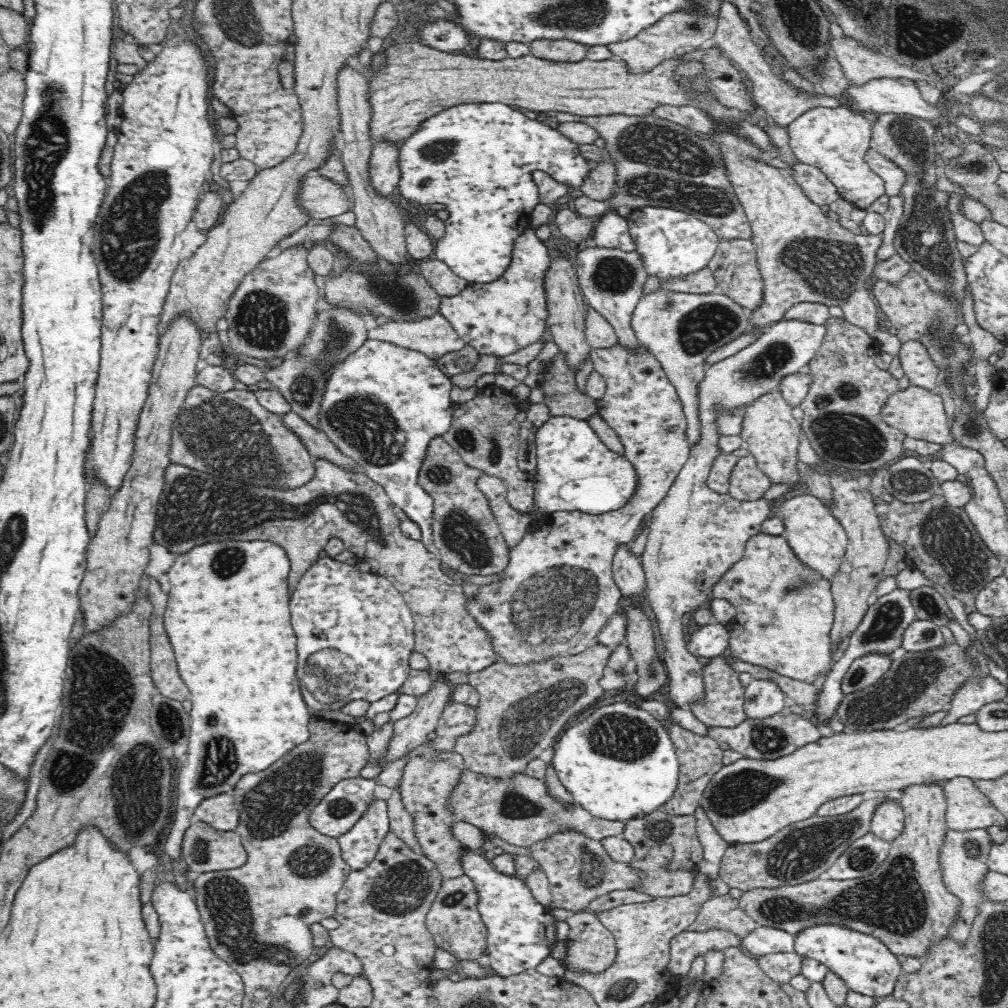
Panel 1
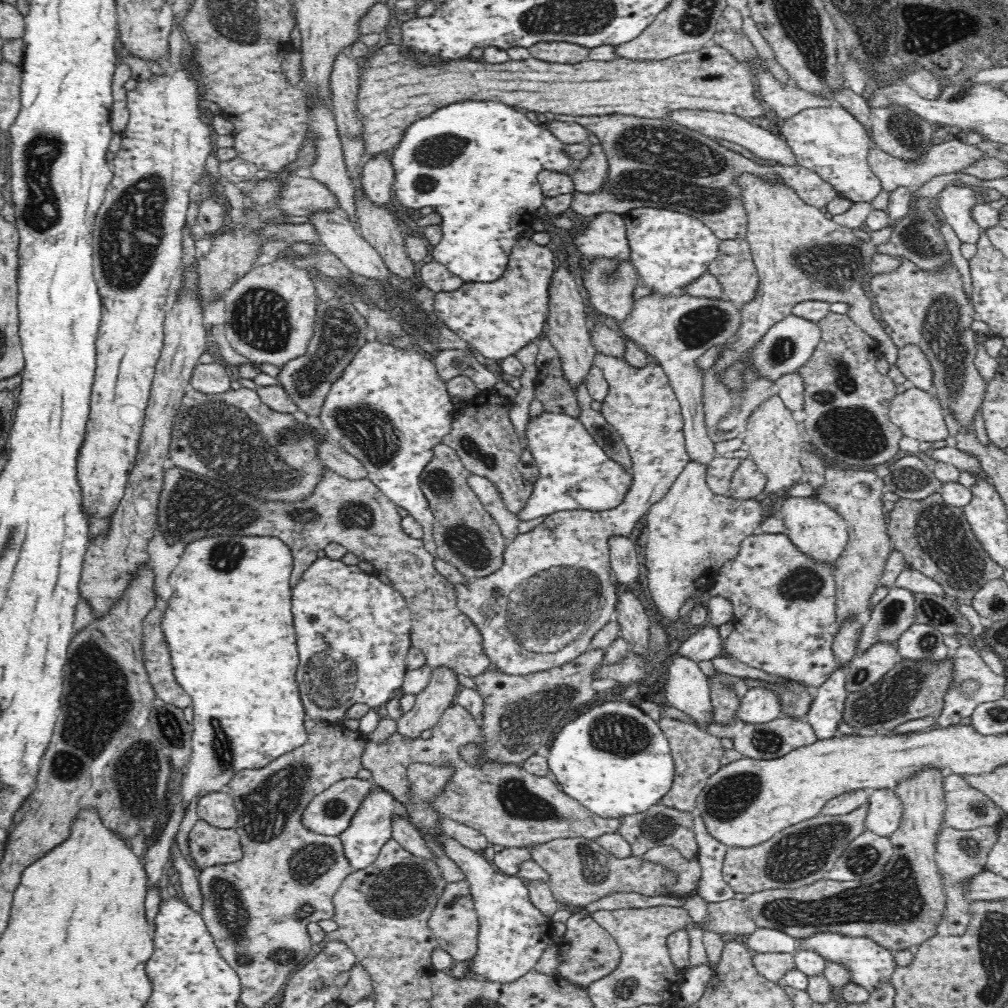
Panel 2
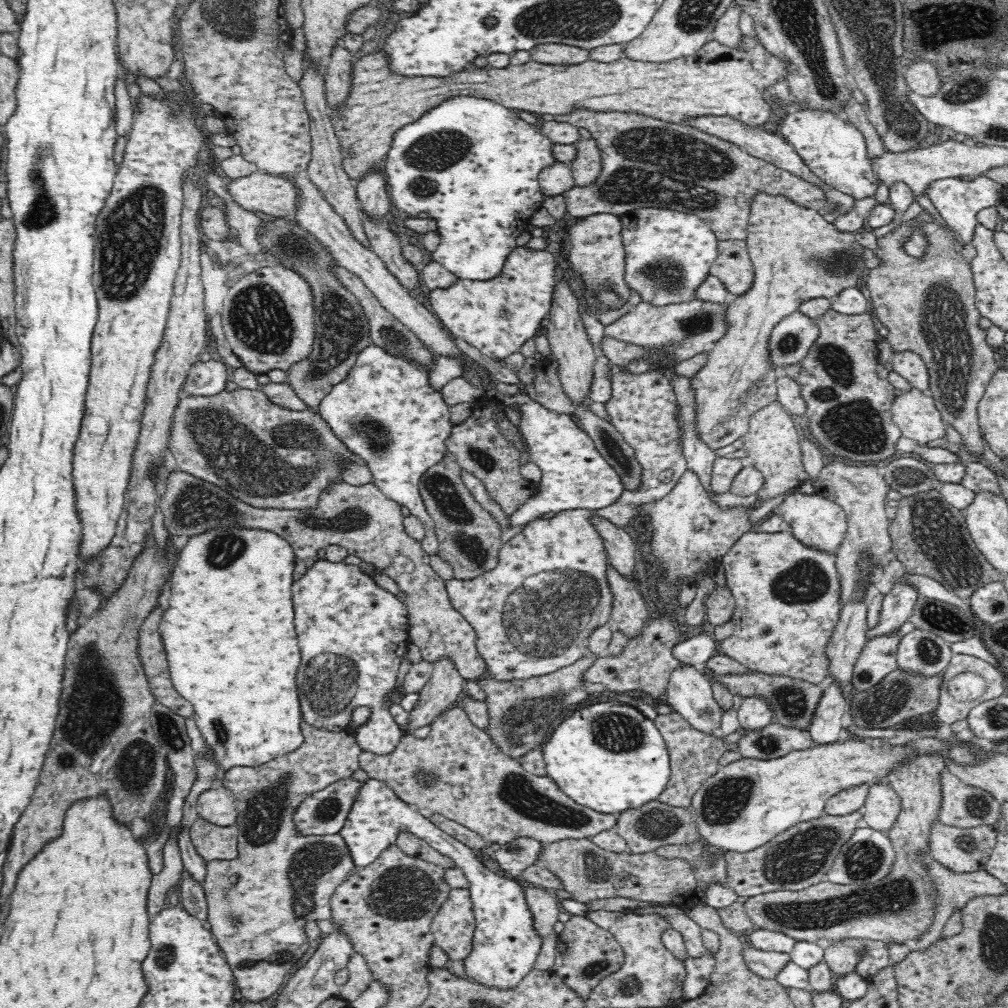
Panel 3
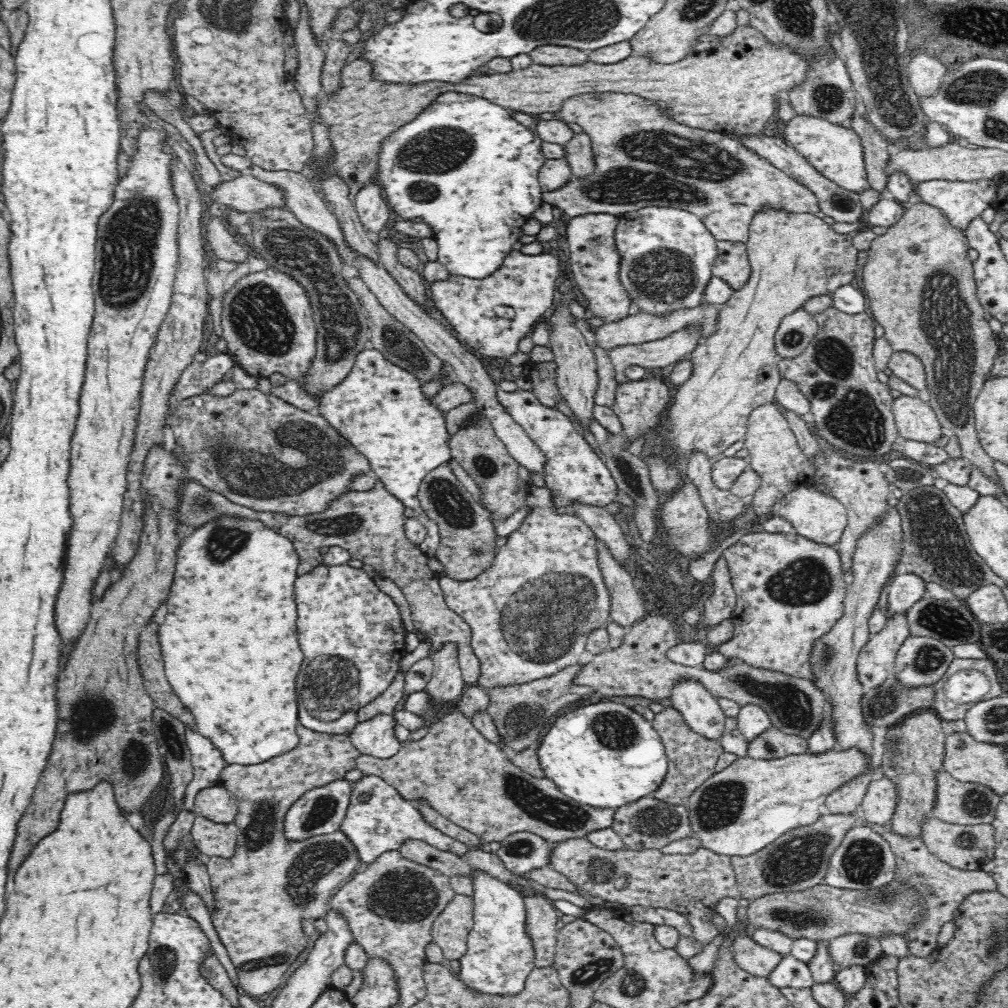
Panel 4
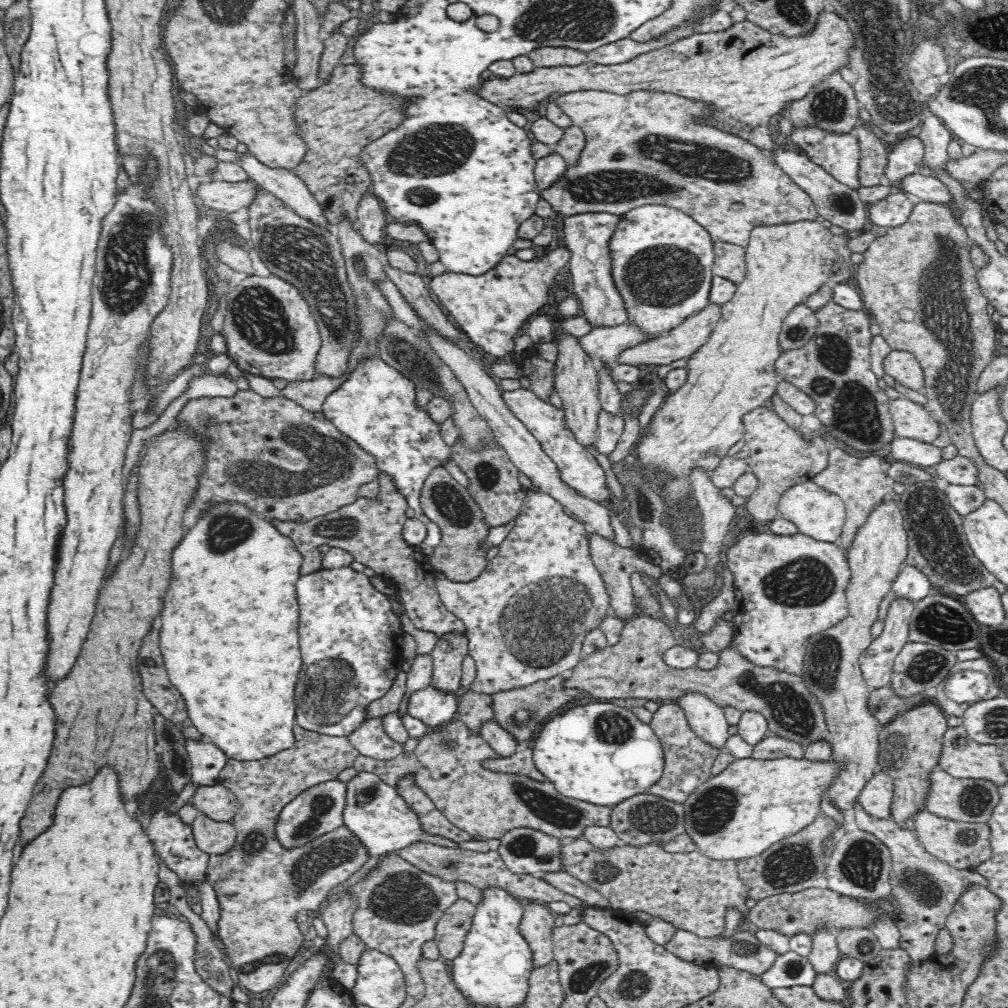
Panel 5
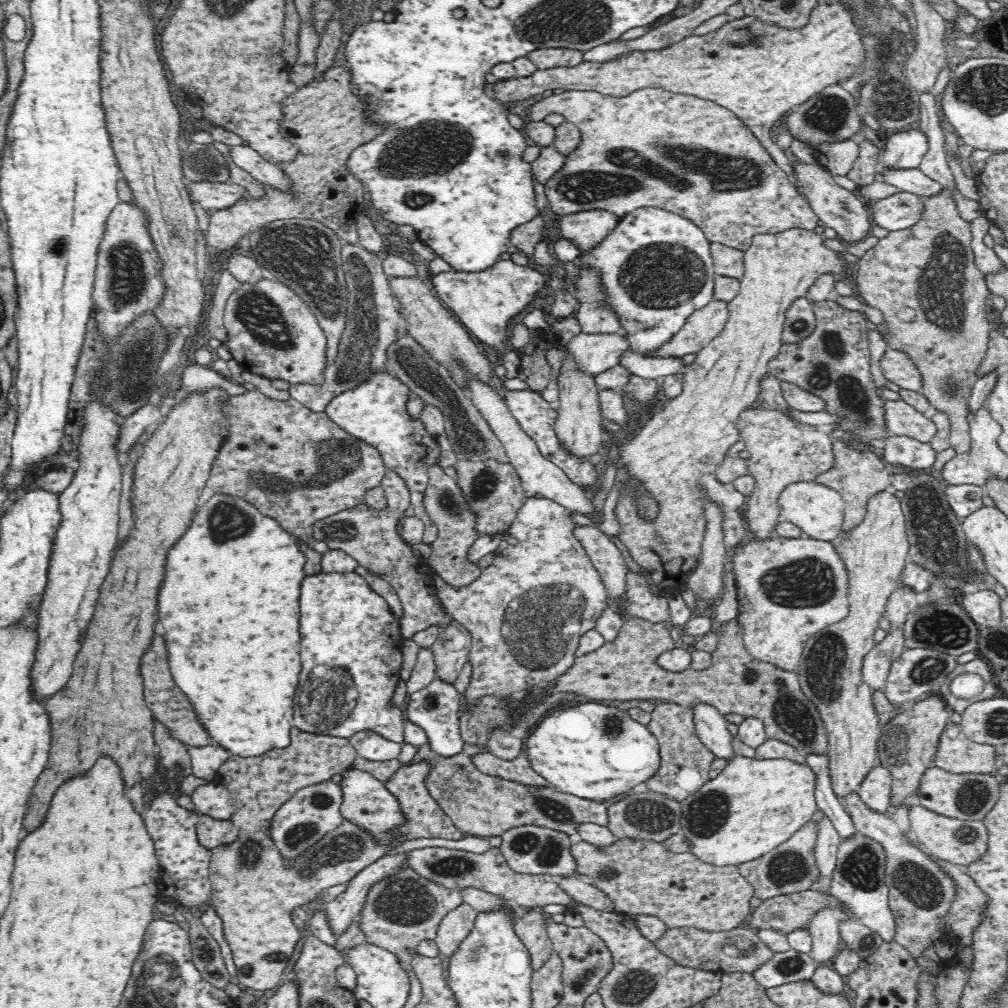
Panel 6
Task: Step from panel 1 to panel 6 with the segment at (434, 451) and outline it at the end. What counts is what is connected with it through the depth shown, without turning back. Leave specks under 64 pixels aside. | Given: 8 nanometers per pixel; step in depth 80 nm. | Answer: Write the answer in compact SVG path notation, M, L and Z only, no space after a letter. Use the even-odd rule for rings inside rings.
M438 465L426 468L429 483L424 493L424 504L427 514L437 526L437 536L431 545L434 547L433 555L426 562L439 575L440 579L448 583L452 589L461 589L474 582L481 574L478 565L466 559L471 544L479 537L476 533L476 515L466 505L466 499L456 484L456 480L447 475Z

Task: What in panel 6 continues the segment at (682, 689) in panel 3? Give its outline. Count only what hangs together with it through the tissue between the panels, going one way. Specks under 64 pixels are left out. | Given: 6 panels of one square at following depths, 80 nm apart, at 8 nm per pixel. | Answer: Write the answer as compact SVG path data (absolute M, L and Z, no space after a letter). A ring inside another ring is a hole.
M696 706L693 708L693 723L698 738L710 749L715 759L732 762L733 736L728 731L726 717L714 706Z

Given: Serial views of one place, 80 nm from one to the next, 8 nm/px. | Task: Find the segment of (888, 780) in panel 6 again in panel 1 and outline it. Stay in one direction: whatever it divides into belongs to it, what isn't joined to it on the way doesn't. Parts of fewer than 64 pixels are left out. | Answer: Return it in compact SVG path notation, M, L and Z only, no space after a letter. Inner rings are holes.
M890 793L880 798L880 804L874 808L870 830L880 838L888 841L894 840L904 828L904 811L898 801L898 797Z

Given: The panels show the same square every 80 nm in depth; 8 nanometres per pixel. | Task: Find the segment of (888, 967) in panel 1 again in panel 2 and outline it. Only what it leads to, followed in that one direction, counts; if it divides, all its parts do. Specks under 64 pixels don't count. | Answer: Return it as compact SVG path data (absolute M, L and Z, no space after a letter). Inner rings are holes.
M816 933L800 940L800 945L806 950L815 950L825 960L845 964L847 970L851 972L851 980L868 991L876 988L878 984L886 982L886 980L891 980L894 968L898 965L894 961L891 950L866 937L849 937L840 935L840 933Z

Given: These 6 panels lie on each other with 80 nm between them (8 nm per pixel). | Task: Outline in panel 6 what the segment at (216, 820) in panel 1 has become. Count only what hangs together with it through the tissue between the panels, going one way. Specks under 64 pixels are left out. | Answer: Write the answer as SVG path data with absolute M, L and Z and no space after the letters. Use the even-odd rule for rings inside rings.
M217 782L198 786L191 794L191 799L200 815L229 820L236 812L236 800L224 785Z

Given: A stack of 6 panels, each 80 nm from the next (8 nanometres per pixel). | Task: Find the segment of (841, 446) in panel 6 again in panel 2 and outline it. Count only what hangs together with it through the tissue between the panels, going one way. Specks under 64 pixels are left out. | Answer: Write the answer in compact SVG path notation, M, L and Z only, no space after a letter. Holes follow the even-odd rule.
M828 467L824 472L824 484L815 488L818 500L835 508L847 522L848 542L834 564L836 583L836 614L838 623L850 616L864 616L874 591L879 587L888 555L893 551L887 531L887 515L884 513L882 496L886 491L883 479L870 468Z

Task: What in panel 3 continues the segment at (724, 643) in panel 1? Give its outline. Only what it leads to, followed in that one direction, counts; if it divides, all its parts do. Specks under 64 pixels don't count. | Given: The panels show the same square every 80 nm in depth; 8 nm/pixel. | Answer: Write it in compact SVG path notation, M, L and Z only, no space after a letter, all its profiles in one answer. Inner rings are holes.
M707 630L701 635L673 644L672 655L682 665L696 668L704 667L712 656L719 655L719 644Z

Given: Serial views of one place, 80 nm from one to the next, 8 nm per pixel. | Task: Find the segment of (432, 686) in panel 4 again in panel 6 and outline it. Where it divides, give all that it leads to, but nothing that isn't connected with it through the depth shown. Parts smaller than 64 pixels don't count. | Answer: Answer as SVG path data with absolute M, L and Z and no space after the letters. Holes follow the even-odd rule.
M458 621L442 628L436 642L429 648L434 654L436 675L440 680L453 684L469 663L469 652L472 644L470 630Z

